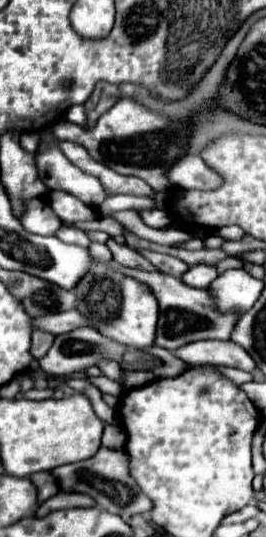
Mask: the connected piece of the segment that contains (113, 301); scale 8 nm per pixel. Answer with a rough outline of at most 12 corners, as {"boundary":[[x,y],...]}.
{"boundary":[[105,243],[72,288],[76,310],[102,336],[150,348],[156,296],[144,282],[108,268]]}

